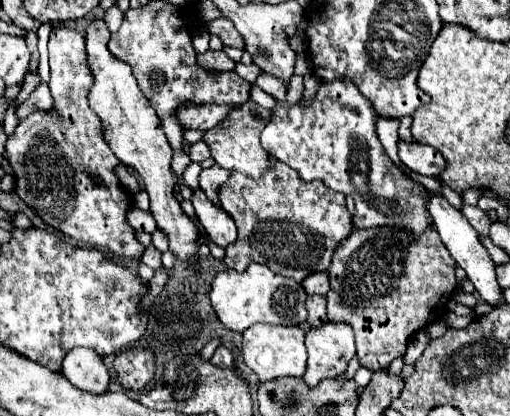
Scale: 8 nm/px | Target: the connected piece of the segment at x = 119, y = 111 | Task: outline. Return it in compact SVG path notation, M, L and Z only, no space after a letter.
M93 19L85 27L85 45L87 45L87 65L93 73L93 87L89 91L89 105L91 109L101 117L103 121L103 137L107 139L111 151L119 157L119 161L131 169L135 169L143 181L145 191L151 199L151 213L157 221L157 227L167 233L169 237L169 249L175 253L181 261L197 261L195 253L199 249L197 245L197 227L191 223L191 219L181 211L179 201L175 199L175 177L171 171L171 155L173 149L163 133L163 127L159 123L159 117L155 115L155 109L151 109L149 101L137 87L137 81L131 73L131 67L111 55L107 49L107 43L111 39L111 33L107 29L107 23L101 19Z

